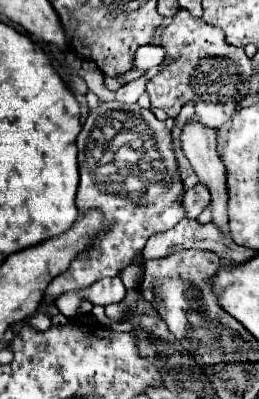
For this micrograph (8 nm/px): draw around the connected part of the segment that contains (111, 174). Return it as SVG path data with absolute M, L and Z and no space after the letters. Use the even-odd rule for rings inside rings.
M111 101L111 103L101 103L95 111L91 111L91 115L87 117L79 137L77 137L77 149L79 149L79 173L81 173L81 181L79 181L79 189L77 189L77 197L75 197L75 205L79 209L79 213L89 213L91 209L99 209L103 213L103 219L107 221L107 229L101 229L101 233L95 233L95 237L91 237L91 245L87 245L87 249L83 249L83 253L79 253L67 271L63 271L61 275L57 275L45 289L45 303L51 305L55 303L55 299L67 291L75 291L75 289L85 289L89 285L93 285L99 279L105 277L115 277L119 275L127 265L131 265L133 257L137 253L141 253L141 249L145 247L147 239L155 233L173 229L177 225L177 221L181 221L185 217L183 213L183 181L179 177L179 169L177 169L177 157L173 151L173 139L171 139L171 131L165 127L163 121L159 121L151 109L143 109L137 103L135 105L127 105L127 103L119 103L119 101ZM105 131L113 131L113 139L109 139L107 135L103 135ZM107 145L143 145L139 151L139 159L137 161L123 161L123 157L119 157L119 151L123 149L115 149L113 151L113 161L105 161L105 149Z

